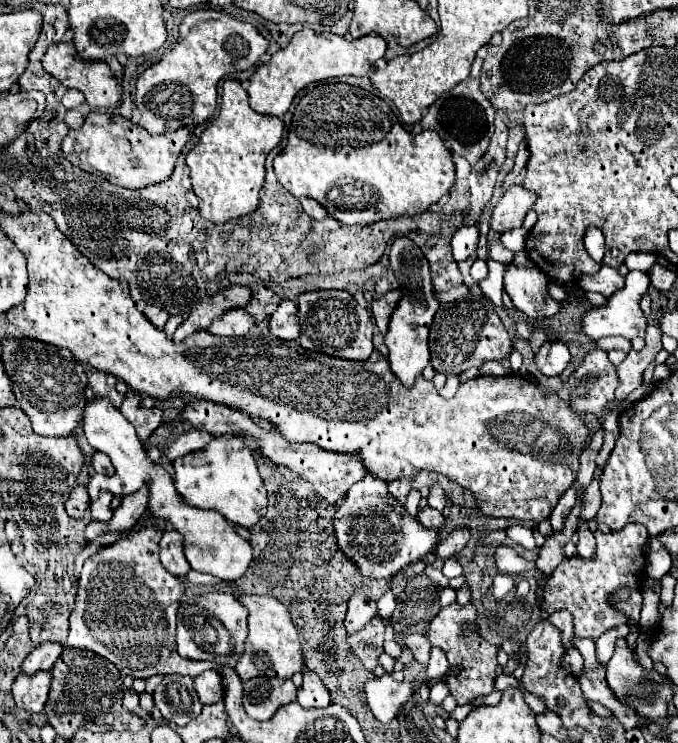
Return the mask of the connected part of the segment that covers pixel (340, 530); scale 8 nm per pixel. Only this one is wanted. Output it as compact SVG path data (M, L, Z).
M371 474L351 486L345 494L345 500L333 518L333 530L339 550L355 562L361 576L373 580L391 578L411 562L435 554L435 546L439 542L439 530L425 528L417 522L417 518L403 510L401 502L387 492L387 484Z

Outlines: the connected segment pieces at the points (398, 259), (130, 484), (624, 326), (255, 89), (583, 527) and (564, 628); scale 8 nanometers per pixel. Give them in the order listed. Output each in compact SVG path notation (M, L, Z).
M407 236L395 238L391 252L389 252L389 264L395 274L395 278L401 284L403 296L399 300L399 306L395 308L389 330L385 334L385 344L389 348L389 364L393 374L401 380L405 388L411 388L415 382L415 376L423 372L423 368L429 364L429 328L433 324L433 316L439 310L439 300L435 296L435 288L431 282L431 270L427 258L423 258L423 252L419 246L415 246L413 240Z
M95 396L93 400L89 400L85 404L85 408L83 408L83 430L85 430L87 442L93 446L93 450L105 452L111 458L115 470L117 470L112 476L95 474L91 478L87 486L91 500L97 500L103 490L127 496L129 492L137 492L143 484L149 484L151 496L149 496L147 510L151 510L155 518L169 520L175 526L175 530L179 534L183 534L185 556L187 556L193 570L217 576L221 580L235 580L235 578L245 574L245 570L251 562L251 556L253 556L251 544L247 540L243 540L233 530L233 524L227 522L219 512L189 506L177 496L169 472L145 454L143 444L135 434L135 428L131 426L131 422L127 422L127 418L123 418L121 410L117 410L109 402L107 396Z
M631 270L627 276L625 276L625 286L615 292L613 296L607 298L607 304L605 306L593 306L591 310L587 310L583 314L583 320L581 320L581 326L583 326L583 332L587 338L591 340L597 340L597 338L603 338L603 336L623 336L623 338L635 338L635 336L645 336L645 328L647 328L647 318L639 306L641 298L647 294L647 288L649 288L649 276L645 272L637 272L637 270Z
M303 28L293 34L287 48L273 54L267 64L257 66L247 84L249 104L259 114L271 114L283 118L293 102L293 96L307 84L343 74L365 76L373 66L373 62L385 56L385 50L387 42L379 34L367 34L359 40L353 40L331 32L313 32L311 28Z
M581 520L581 522L579 522L577 536L579 536L579 542L577 542L577 554L579 554L581 558L591 558L593 552L595 552L595 536L593 536L593 532L589 530L587 520Z
M555 612L549 616L549 622L561 630L561 638L563 638L563 648L565 652L569 652L573 646L573 618L569 612Z

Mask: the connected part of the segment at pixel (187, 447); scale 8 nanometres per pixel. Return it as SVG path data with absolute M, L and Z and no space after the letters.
M189 430L189 432L183 432L179 438L175 438L173 442L167 444L167 458L169 460L175 460L179 456L185 456L189 452L195 452L195 450L203 450L203 446L207 446L207 442L211 442L211 434L203 434L203 430Z

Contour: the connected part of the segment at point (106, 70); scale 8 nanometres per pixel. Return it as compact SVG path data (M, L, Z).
M57 42L51 44L43 56L43 68L59 78L59 82L67 88L77 88L85 94L85 100L93 108L115 108L122 100L123 67L115 56L103 60L83 60L77 56L73 42Z

